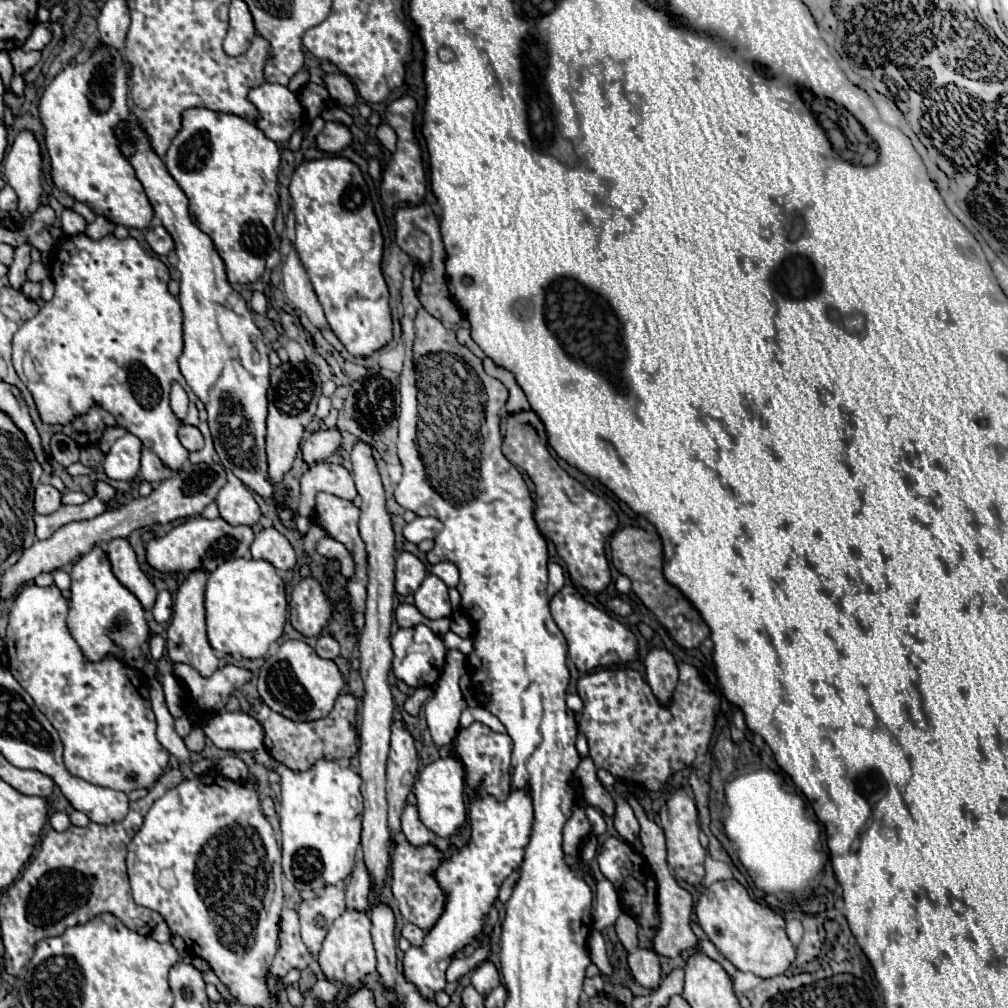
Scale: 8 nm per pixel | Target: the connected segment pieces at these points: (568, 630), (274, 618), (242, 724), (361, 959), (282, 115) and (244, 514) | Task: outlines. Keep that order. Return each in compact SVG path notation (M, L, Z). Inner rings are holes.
M556 593L550 601L552 617L568 643L568 655L580 673L590 673L610 665L626 665L638 657L638 641L634 633L606 611L586 603L578 593Z
M230 559L210 573L206 583L208 641L216 651L258 659L280 639L288 603L280 593L280 577L264 559Z
M218 711L202 725L206 737L220 749L254 751L264 747L264 727L246 713Z
M344 911L334 925L330 927L322 951L318 955L318 963L322 967L322 973L326 975L326 979L330 981L338 981L342 985L354 987L358 985L368 973L374 971L376 967L376 953L372 947L372 939L370 939L370 919L366 915L366 911Z
M264 83L252 89L248 99L260 111L260 119L256 125L264 131L268 139L276 143L288 141L300 121L304 125L304 107L300 99L284 85Z
M228 473L228 483L218 493L218 509L220 517L230 525L254 525L260 519L260 507L254 501L252 493L244 487L244 483L232 473Z

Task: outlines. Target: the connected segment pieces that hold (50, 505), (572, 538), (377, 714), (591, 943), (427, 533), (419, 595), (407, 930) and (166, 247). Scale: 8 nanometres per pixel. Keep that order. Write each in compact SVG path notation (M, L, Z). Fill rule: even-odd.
M40 483L36 487L36 495L34 495L34 507L36 507L36 513L54 513L58 507L60 507L60 491L54 489L52 485L44 485Z
M534 411L512 413L506 419L506 437L502 451L510 463L524 469L536 485L536 523L544 537L550 537L556 545L556 553L566 563L568 575L576 587L584 587L590 593L596 593L598 601L612 613L620 617L632 615L632 605L620 597L608 597L606 589L612 581L608 559L606 559L606 541L618 527L616 511L596 493L588 491L582 483L572 479L548 451L548 439L540 417Z
M358 441L350 453L352 477L356 491L360 495L360 537L366 543L368 551L368 599L366 599L366 625L358 643L360 649L360 677L364 681L362 697L362 729L360 729L360 777L362 777L362 795L364 795L364 819L362 819L362 859L370 871L372 881L380 887L386 879L390 865L390 829L388 829L388 805L386 805L386 759L390 749L390 727L394 715L394 701L390 693L390 667L392 667L392 649L390 649L390 623L394 609L394 529L390 523L390 513L386 509L384 487L372 457L372 447L364 441Z
M592 931L590 937L588 937L588 953L590 953L590 959L592 963L598 965L600 973L602 975L610 975L612 973L612 965L606 957L606 947L604 947L604 937L600 931Z
M416 517L412 523L408 523L404 527L404 537L410 543L420 543L424 539L436 537L440 533L440 527L442 527L442 523L438 519L432 519L432 517Z
M432 573L426 575L420 589L414 593L414 603L416 603L418 611L422 615L426 615L428 619L440 619L440 617L452 615L448 587L444 585L442 579L438 579Z
M406 923L402 929L402 937L406 937L414 947L422 947L424 945L424 931L418 929L412 923Z
M154 227L146 231L146 241L158 255L168 255L174 249L174 241L164 227Z

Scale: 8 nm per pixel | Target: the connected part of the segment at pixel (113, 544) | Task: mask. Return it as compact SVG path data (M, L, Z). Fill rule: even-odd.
M112 539L106 545L106 553L118 581L136 595L136 599L142 603L146 611L152 609L156 601L156 587L140 569L136 553L130 547L130 543L126 539Z

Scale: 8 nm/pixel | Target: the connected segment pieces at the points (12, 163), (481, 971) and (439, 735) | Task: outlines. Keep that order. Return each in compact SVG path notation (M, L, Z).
M20 131L4 161L8 185L18 195L18 211L30 215L38 209L42 189L42 151L32 131Z
M484 961L480 967L476 967L476 971L472 973L472 987L486 997L492 989L496 989L500 985L500 975L498 969L494 967L494 963Z
M450 649L440 685L436 687L436 695L424 707L428 729L436 745L448 745L456 737L460 713L466 709L466 701L458 687L458 681L464 673L466 655L458 649Z

